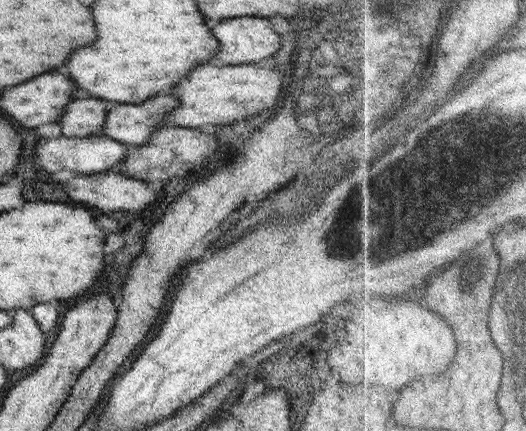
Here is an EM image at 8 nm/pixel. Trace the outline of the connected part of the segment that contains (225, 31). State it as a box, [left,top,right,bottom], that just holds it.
[208,17,283,65]

